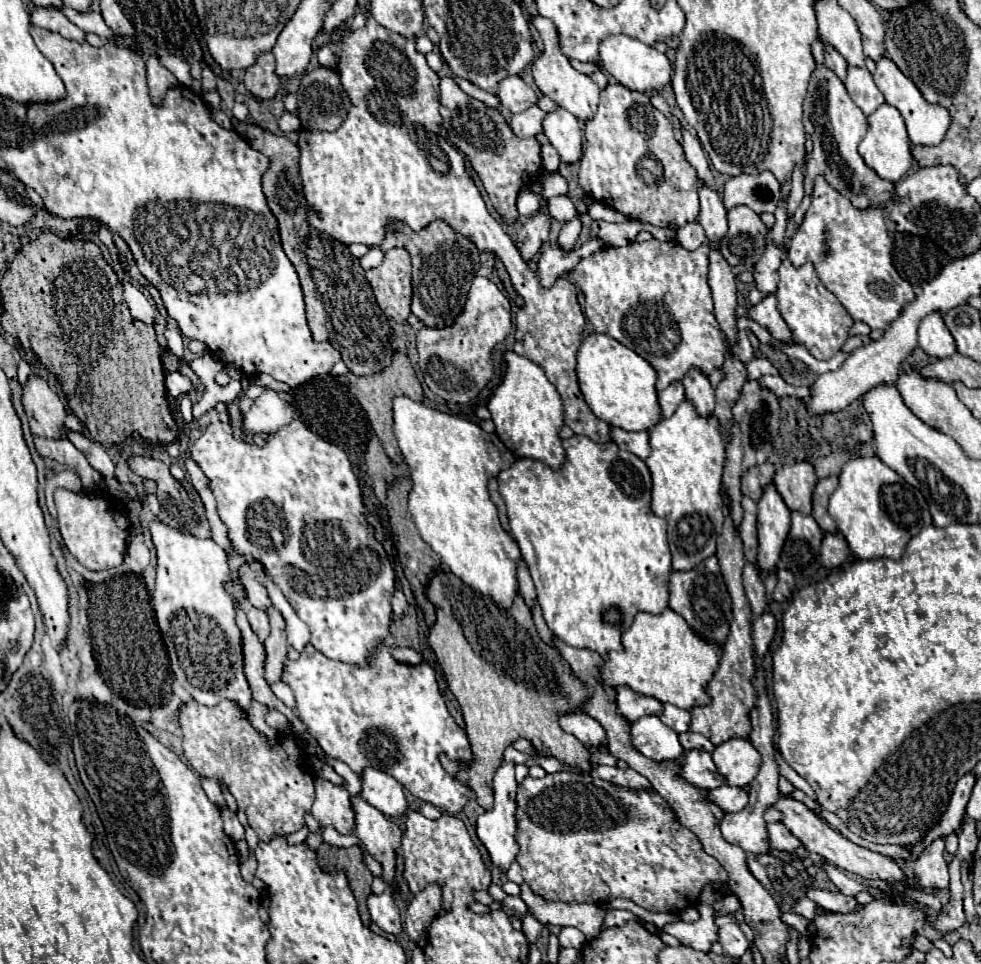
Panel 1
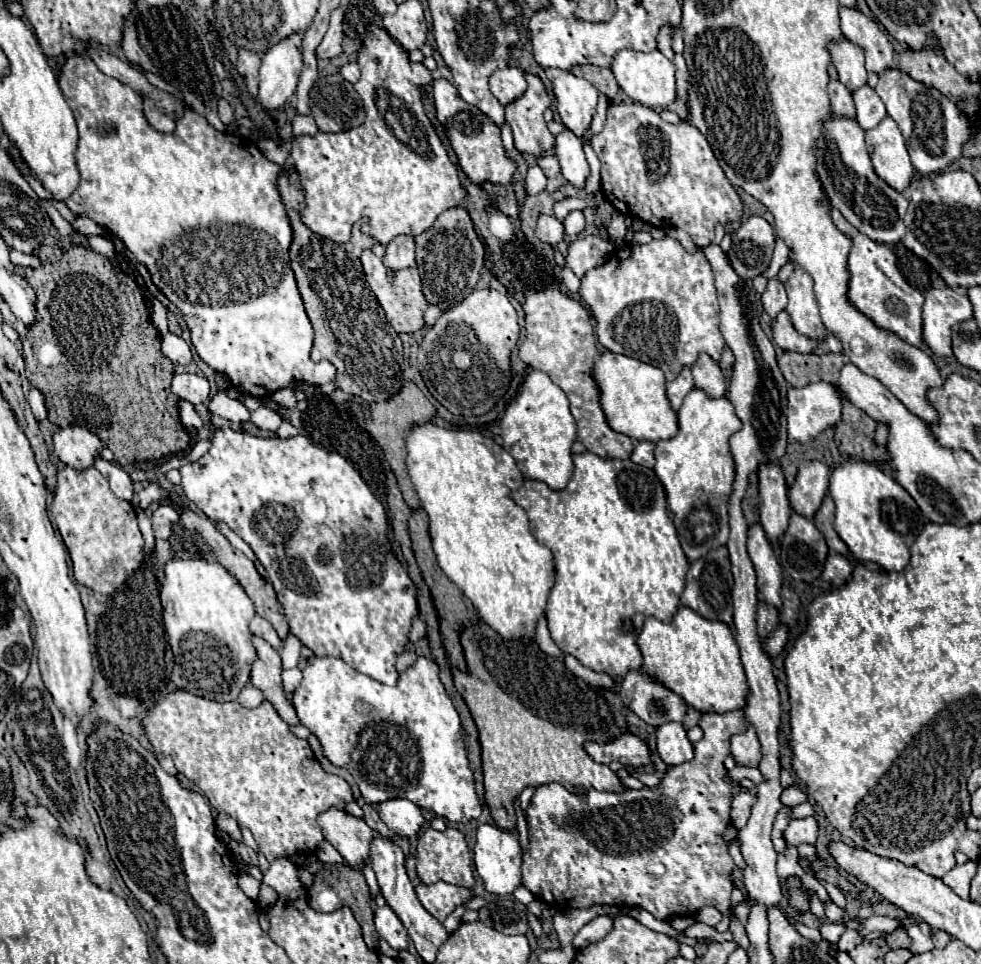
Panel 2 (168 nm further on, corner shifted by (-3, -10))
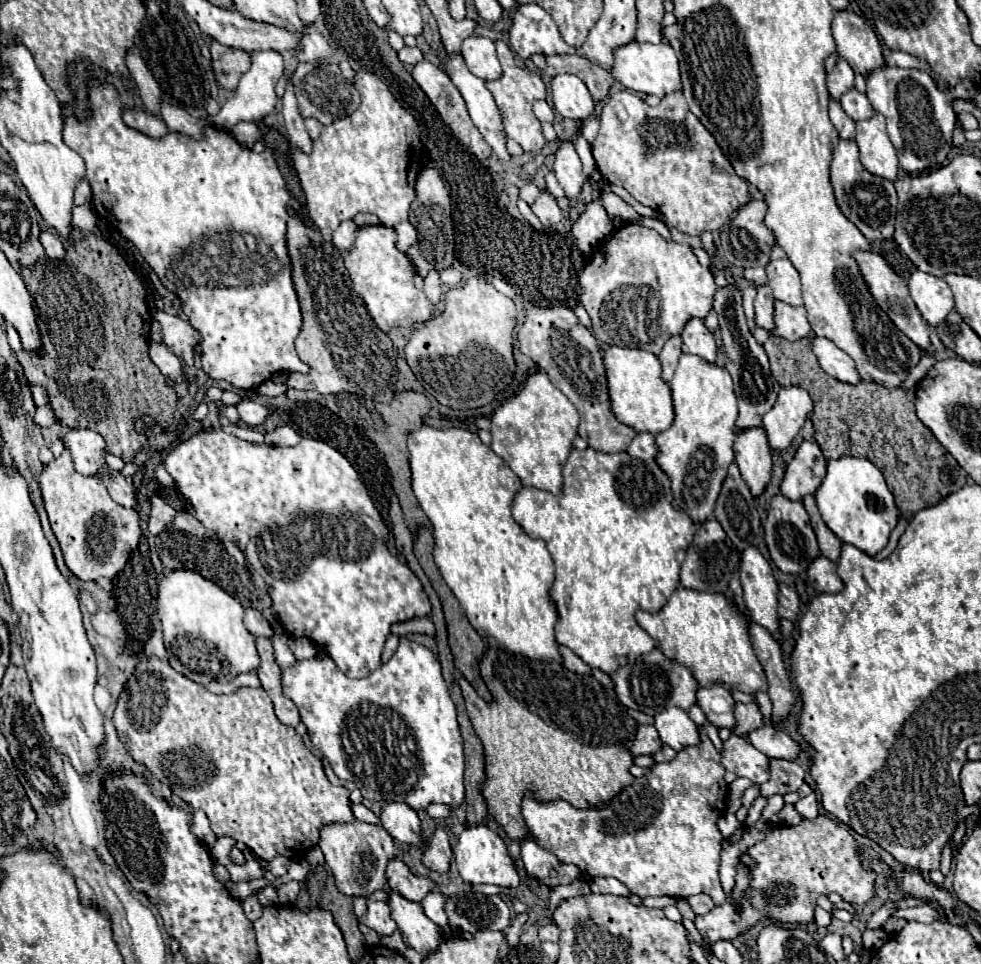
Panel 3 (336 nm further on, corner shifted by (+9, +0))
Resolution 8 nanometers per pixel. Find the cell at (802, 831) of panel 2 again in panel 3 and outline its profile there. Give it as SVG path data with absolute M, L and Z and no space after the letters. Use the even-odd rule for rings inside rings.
M811 793L811 795L807 795L807 797L803 797L801 801L797 801L795 803L795 809L797 809L797 813L803 817L803 819L815 819L817 815L819 815L819 807L817 807L817 797L815 797L815 793Z

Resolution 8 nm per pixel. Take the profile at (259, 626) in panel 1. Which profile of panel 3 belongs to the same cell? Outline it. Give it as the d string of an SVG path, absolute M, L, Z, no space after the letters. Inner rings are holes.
M245 609L243 623L245 623L245 627L249 629L251 635L263 635L263 637L271 637L273 635L273 629L271 629L269 621L257 609Z

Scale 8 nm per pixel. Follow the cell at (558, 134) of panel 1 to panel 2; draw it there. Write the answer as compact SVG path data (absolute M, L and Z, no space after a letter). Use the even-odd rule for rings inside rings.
M565 129L561 135L557 135L557 159L561 165L563 177L577 189L585 187L585 181L589 177L589 163L583 153L583 145L573 131Z

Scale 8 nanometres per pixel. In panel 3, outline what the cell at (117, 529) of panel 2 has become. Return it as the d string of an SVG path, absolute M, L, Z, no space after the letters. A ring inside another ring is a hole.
M65 451L61 457L45 465L39 483L51 529L71 573L81 581L97 581L101 577L113 579L125 567L131 551L137 549L141 537L137 511L117 505L99 477L77 473L69 453Z

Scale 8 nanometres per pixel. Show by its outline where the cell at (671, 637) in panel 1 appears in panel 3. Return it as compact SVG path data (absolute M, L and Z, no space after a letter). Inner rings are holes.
M677 587L659 613L651 615L639 609L635 613L635 621L659 643L659 651L669 661L685 665L693 673L699 687L719 683L725 685L727 691L767 691L767 679L753 653L747 625L741 619L739 609L725 595Z

